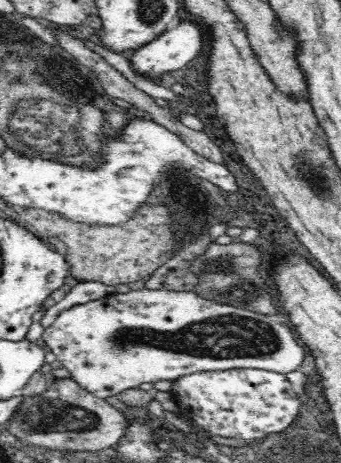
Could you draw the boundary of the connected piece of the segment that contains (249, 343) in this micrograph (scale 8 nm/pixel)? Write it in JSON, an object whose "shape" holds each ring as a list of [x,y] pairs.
{"shape":[[[143,288],[140,290],[131,290],[126,294],[116,292],[80,305],[71,302],[69,308],[62,310],[56,316],[54,322],[48,328],[44,329],[40,338],[46,348],[51,349],[64,368],[69,370],[71,377],[82,388],[86,389],[90,396],[106,400],[110,396],[118,396],[118,394],[122,394],[128,389],[136,388],[142,382],[154,384],[155,382],[160,382],[160,380],[176,380],[176,378],[180,378],[181,376],[206,372],[206,370],[218,371],[253,368],[274,371],[280,374],[292,372],[300,367],[304,356],[306,356],[306,352],[304,351],[304,347],[302,348],[302,344],[296,340],[294,332],[288,326],[284,326],[282,322],[278,322],[278,320],[282,320],[282,315],[279,313],[276,315],[263,315],[243,308],[224,305],[224,303],[216,303],[210,301],[210,299],[200,297],[194,291],[150,290]]]}

